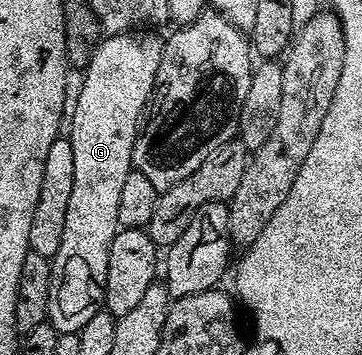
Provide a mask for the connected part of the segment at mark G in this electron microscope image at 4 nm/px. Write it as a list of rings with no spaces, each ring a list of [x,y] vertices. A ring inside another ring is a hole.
[[[134,30],[132,32],[121,32],[117,36],[106,35],[101,43],[97,45],[95,54],[91,58],[89,65],[83,69],[81,77],[81,89],[79,90],[79,100],[76,103],[73,121],[67,133],[67,139],[71,142],[71,150],[75,150],[75,183],[71,190],[71,203],[67,205],[67,226],[63,226],[63,242],[59,250],[51,258],[53,273],[51,274],[51,290],[49,291],[49,315],[48,323],[53,325],[58,334],[63,332],[81,331],[83,326],[87,326],[87,321],[95,318],[95,314],[102,311],[105,303],[105,287],[107,286],[107,258],[111,250],[111,242],[119,230],[117,215],[119,214],[119,193],[123,190],[123,181],[133,168],[133,143],[137,141],[139,125],[143,120],[143,113],[146,111],[153,89],[157,87],[157,71],[159,62],[163,54],[162,37],[157,37],[153,30]]]

